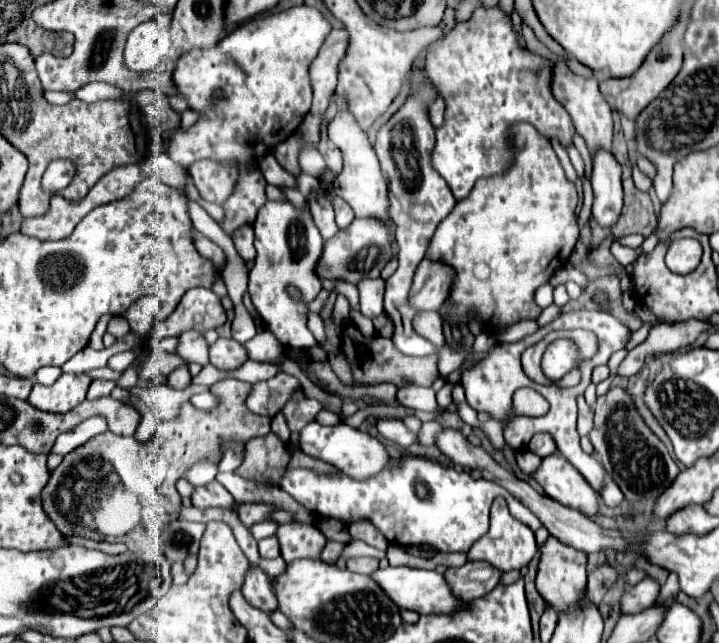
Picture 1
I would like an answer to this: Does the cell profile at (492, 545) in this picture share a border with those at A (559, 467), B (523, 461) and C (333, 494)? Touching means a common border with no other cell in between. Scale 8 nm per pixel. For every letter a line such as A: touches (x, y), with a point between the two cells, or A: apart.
A: apart
B: apart
C: touches (511, 516)

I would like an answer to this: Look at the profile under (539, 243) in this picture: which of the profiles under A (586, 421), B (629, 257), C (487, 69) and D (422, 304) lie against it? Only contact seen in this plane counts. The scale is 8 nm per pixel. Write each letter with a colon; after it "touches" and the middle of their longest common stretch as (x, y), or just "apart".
A: apart
B: apart
C: touches (514, 154)
D: touches (454, 278)

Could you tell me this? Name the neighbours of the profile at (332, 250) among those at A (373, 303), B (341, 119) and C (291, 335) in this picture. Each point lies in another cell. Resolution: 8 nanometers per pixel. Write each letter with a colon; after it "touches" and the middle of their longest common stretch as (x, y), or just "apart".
A: touches (367, 278)
B: touches (377, 220)
C: touches (315, 263)

